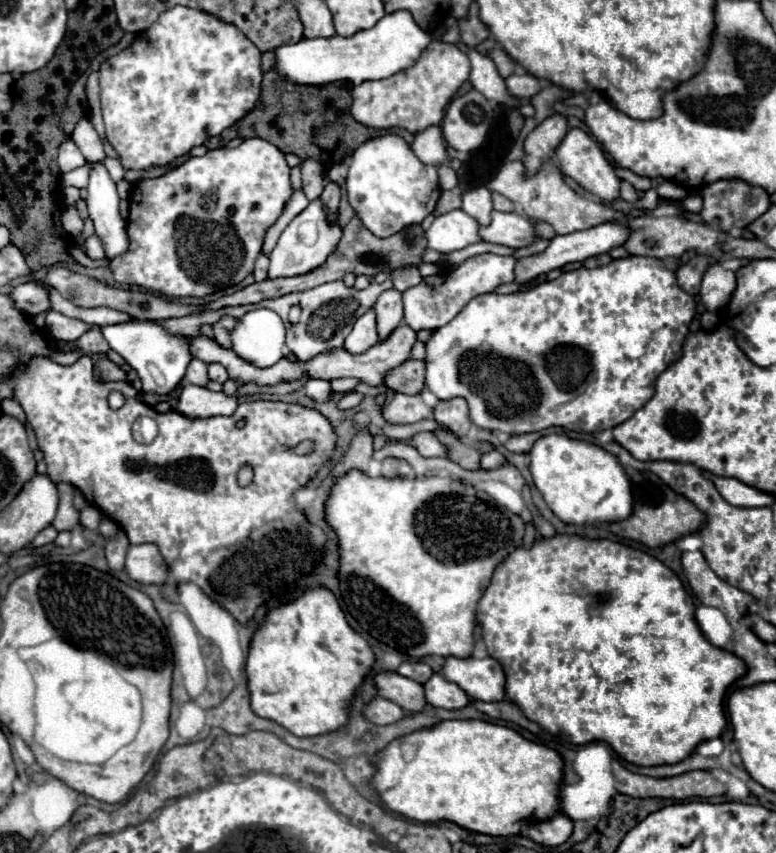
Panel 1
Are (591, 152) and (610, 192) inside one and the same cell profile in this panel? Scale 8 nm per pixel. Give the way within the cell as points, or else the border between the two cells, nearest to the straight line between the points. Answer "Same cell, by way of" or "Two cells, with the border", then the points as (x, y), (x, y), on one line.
Same cell, by way of (610, 187)

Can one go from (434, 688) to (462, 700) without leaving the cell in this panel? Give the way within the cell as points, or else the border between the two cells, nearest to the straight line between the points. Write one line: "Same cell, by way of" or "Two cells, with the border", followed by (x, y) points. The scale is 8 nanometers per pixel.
Same cell, by way of (447, 688)

